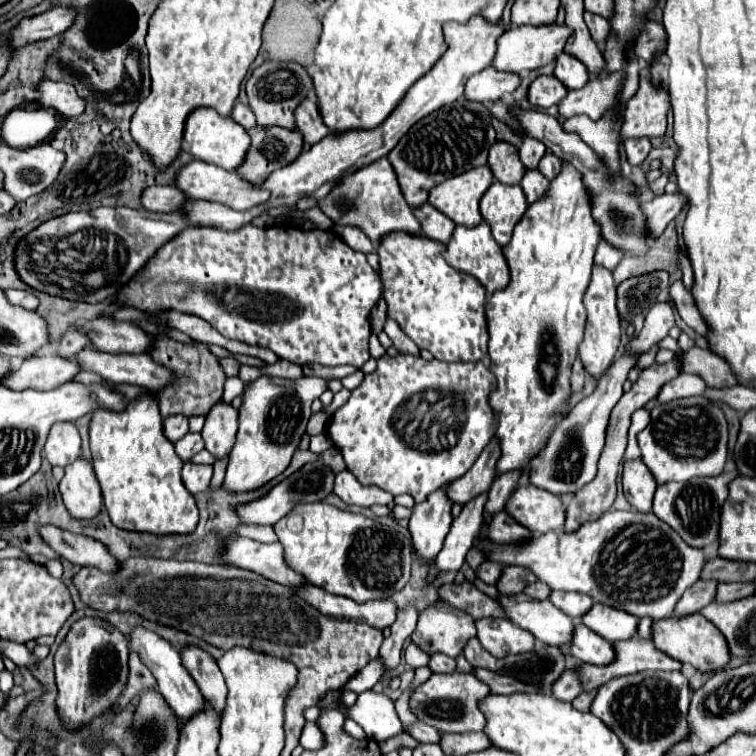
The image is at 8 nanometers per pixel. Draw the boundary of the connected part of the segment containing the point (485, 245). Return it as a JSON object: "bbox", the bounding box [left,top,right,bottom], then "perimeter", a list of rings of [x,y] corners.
{"bbox":[445,223,509,293],"perimeter":[[[479,223],[473,229],[467,229],[467,227],[461,227],[461,225],[455,227],[453,237],[447,243],[445,259],[447,259],[447,263],[453,269],[457,269],[461,273],[467,273],[467,275],[473,275],[475,279],[479,279],[479,283],[487,289],[487,293],[495,293],[495,291],[507,287],[509,267],[507,267],[507,261],[503,257],[501,247],[495,243],[495,239],[493,239],[491,229],[489,229],[487,223]]]}

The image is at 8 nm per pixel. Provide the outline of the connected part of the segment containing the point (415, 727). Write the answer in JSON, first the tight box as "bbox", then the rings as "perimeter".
{"bbox":[405,723,441,743],"perimeter":[[[413,723],[405,731],[419,743],[437,743],[441,737],[441,733],[435,727],[425,725],[425,723]]]}

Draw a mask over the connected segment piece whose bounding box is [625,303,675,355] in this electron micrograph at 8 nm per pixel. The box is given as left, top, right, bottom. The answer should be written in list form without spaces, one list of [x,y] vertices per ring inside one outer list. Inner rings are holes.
[[[657,303],[645,317],[645,325],[637,337],[625,345],[625,353],[647,353],[653,345],[667,337],[669,329],[675,325],[673,307],[667,303]]]

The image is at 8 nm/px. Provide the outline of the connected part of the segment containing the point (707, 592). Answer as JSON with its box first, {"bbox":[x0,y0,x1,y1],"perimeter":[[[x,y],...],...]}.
{"bbox":[673,581,717,617],"perimeter":[[[697,581],[677,601],[673,615],[675,617],[687,617],[689,613],[699,613],[699,609],[703,609],[705,605],[709,605],[713,601],[715,589],[717,589],[715,581]]]}

